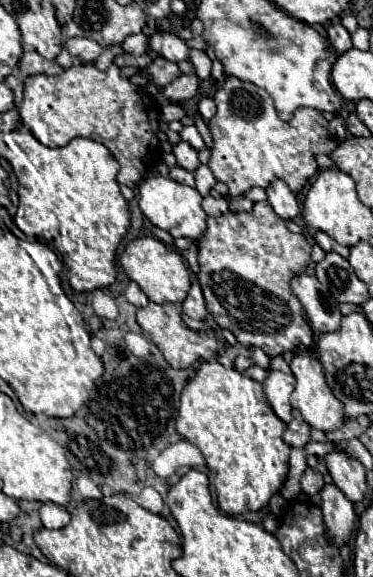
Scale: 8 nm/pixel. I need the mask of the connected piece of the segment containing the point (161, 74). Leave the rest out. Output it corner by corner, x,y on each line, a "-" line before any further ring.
161,56
155,58
153,64
147,66
147,70
149,70
149,74
153,76
153,82
155,82
157,86
167,86
167,84
171,84
171,82
181,74
175,62
169,62
169,60
161,58

